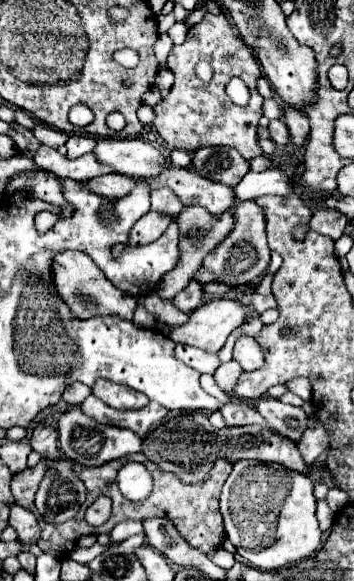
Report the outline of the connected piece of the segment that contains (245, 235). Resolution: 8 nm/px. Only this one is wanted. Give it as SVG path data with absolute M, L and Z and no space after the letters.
M240 202L234 210L234 216L236 216L236 228L218 248L214 248L204 258L204 268L208 272L214 272L216 282L224 282L230 288L252 282L254 278L262 276L270 264L270 248L268 248L266 230L264 230L266 218L264 218L262 208L258 208L256 202Z

